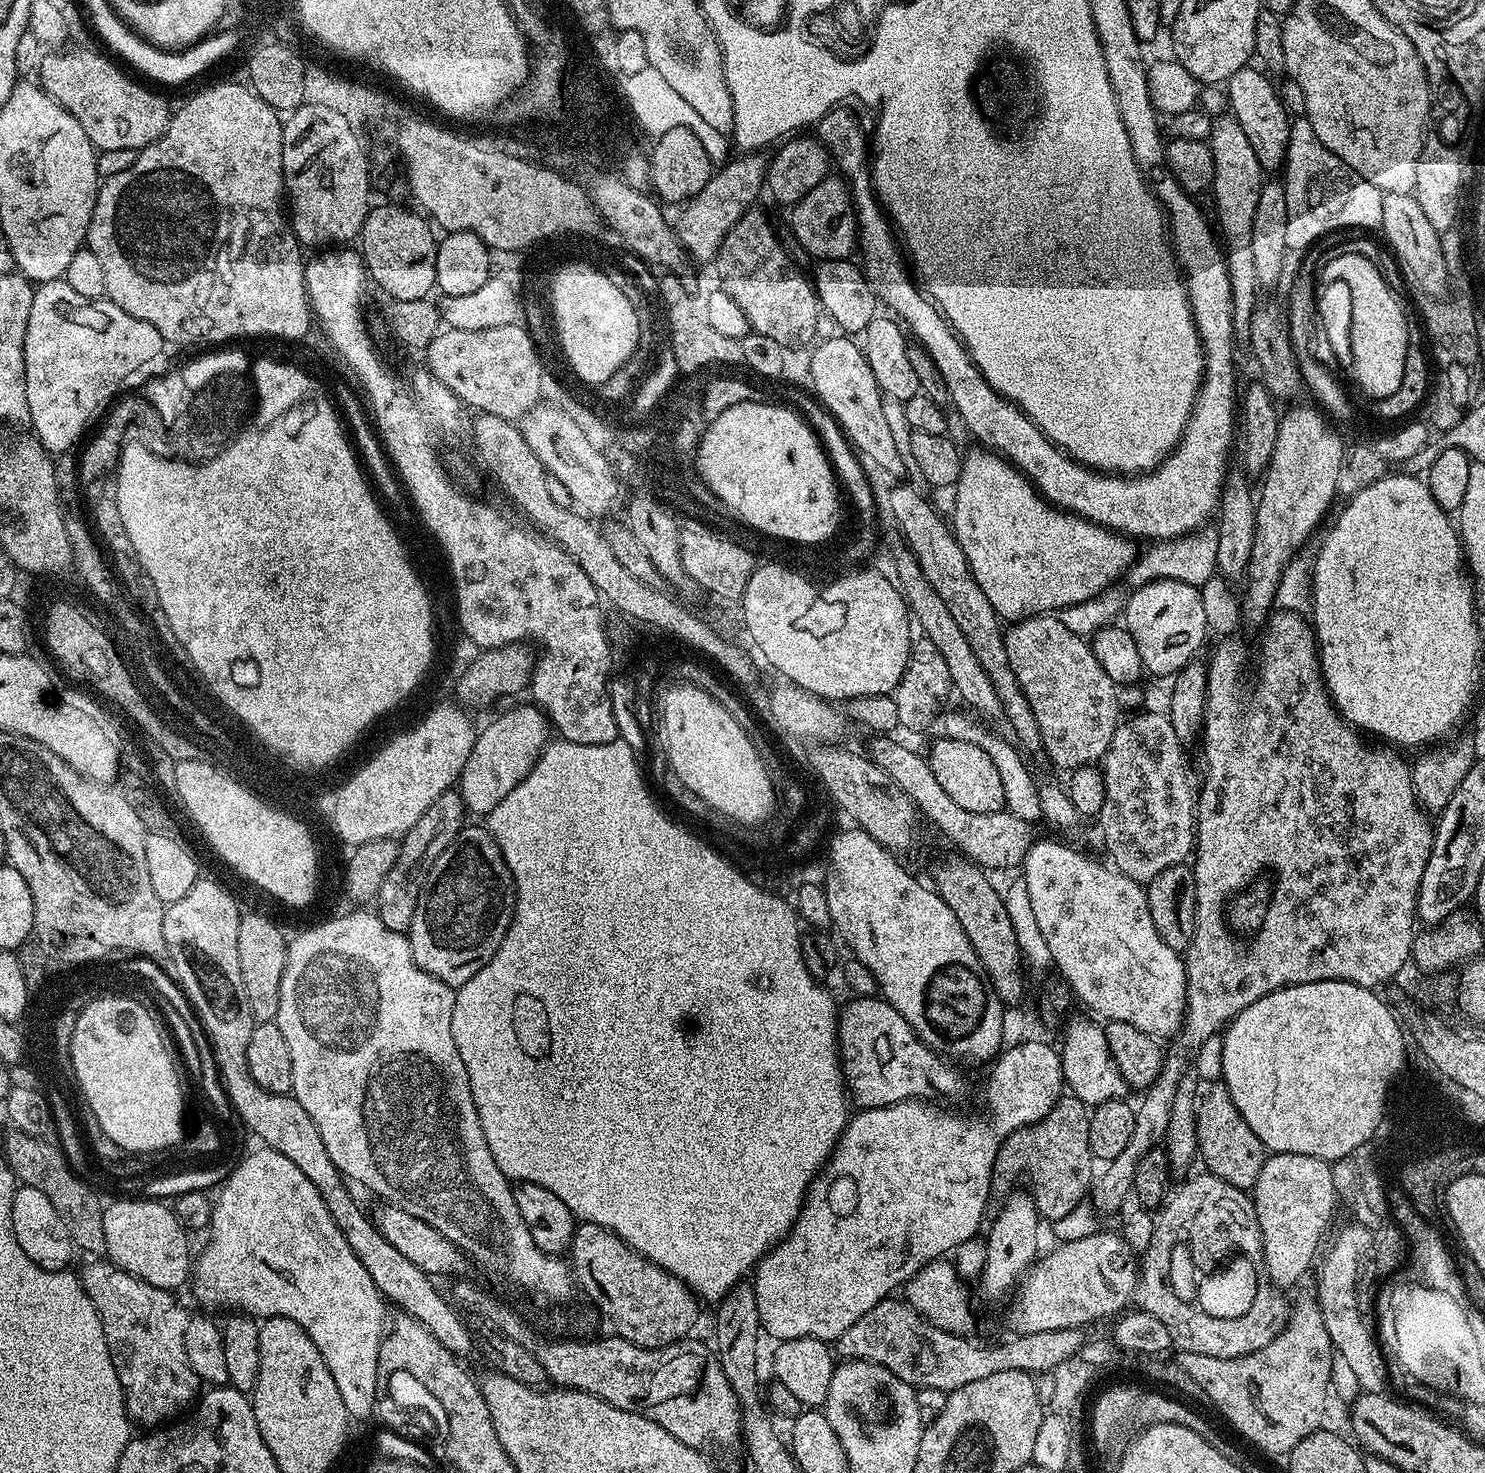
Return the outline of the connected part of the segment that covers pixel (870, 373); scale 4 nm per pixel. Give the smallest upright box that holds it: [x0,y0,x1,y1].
[807,334,905,478]

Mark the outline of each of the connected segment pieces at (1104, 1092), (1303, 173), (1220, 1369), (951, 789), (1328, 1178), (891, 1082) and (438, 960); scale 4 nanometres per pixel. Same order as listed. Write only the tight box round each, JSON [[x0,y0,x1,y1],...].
[[1058,1015,1130,1106],[1282,118,1382,253],[1174,1292,1334,1457],[926,734,1005,814],[1252,1153,1338,1290],[836,996,964,1109],[406,826,516,990]]

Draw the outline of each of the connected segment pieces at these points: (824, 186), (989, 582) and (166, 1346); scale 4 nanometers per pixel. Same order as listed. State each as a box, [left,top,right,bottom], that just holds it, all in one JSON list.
[[790,178,858,261],[950,450,1138,621],[78,1259,202,1426]]

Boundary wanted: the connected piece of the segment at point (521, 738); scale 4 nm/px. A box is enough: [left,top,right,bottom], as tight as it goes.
[458,704,549,818]

